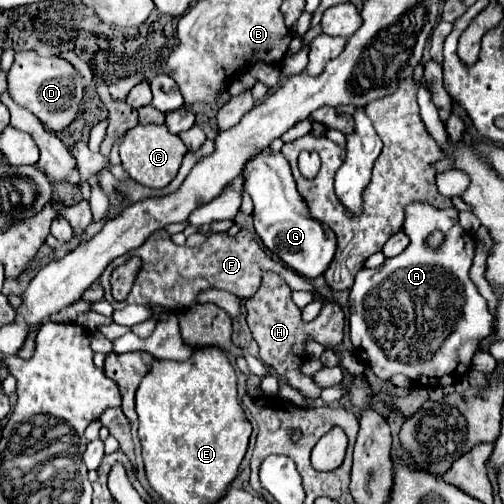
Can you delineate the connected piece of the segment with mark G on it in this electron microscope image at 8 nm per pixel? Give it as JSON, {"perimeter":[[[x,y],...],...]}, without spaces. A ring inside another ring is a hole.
{"perimeter":[[[263,148],[259,154],[255,154],[251,160],[245,162],[243,180],[245,180],[243,188],[247,194],[251,194],[255,206],[253,224],[263,244],[301,276],[305,278],[321,276],[329,266],[329,262],[333,260],[337,238],[327,224],[317,222],[309,214],[307,204],[297,192],[285,156],[281,152],[271,152],[271,148]]]}

